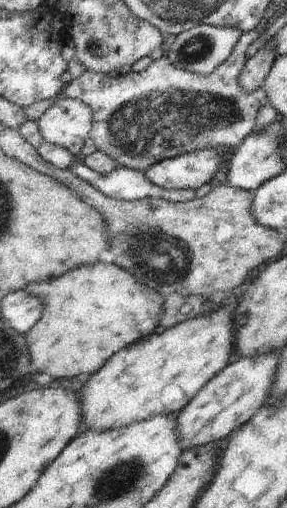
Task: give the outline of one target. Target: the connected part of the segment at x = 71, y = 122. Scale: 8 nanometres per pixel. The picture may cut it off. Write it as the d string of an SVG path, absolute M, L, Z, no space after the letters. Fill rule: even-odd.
M60 96L37 121L46 142L63 146L78 156L82 145L91 138L94 112L82 100Z

